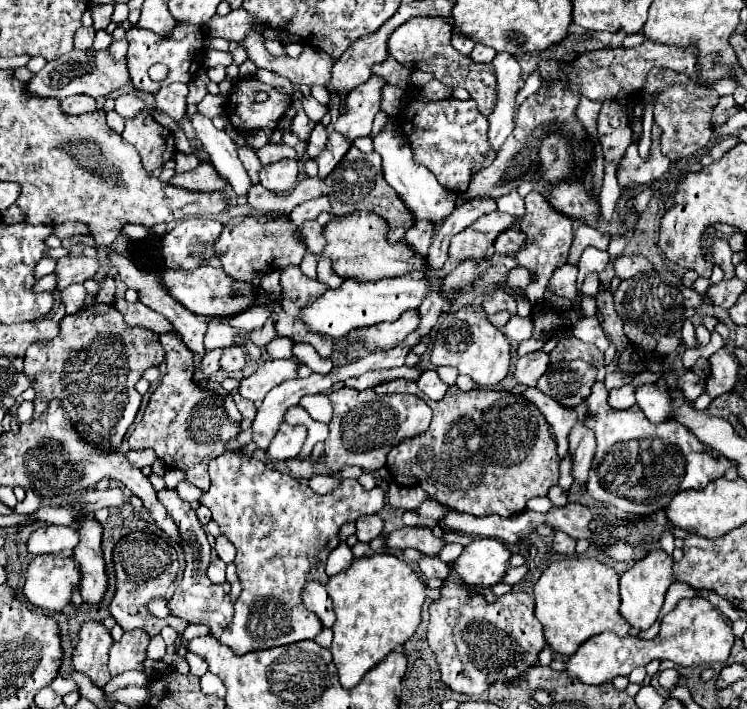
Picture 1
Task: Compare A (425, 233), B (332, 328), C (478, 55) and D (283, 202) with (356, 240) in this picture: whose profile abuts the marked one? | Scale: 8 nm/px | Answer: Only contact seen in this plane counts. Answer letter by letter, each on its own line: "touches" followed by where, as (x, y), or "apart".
A: touches (412, 249)
B: touches (382, 278)
C: apart
D: touches (375, 215)

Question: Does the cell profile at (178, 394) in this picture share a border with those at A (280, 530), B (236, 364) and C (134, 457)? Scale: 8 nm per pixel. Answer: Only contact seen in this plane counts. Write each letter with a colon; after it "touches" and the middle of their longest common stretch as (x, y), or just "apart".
A: touches (207, 470)
B: apart
C: touches (146, 448)

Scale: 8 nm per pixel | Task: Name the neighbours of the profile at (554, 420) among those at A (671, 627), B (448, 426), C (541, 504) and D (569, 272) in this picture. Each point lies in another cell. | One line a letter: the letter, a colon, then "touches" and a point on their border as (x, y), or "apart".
A: apart
B: touches (545, 419)
C: apart
D: apart

